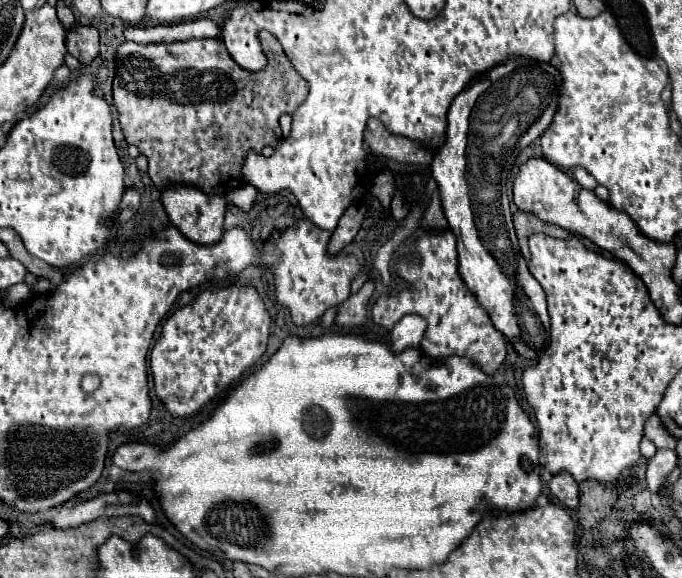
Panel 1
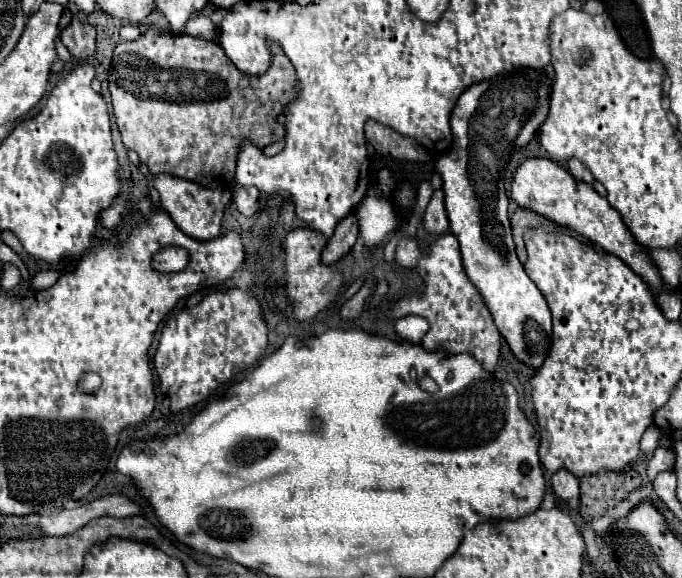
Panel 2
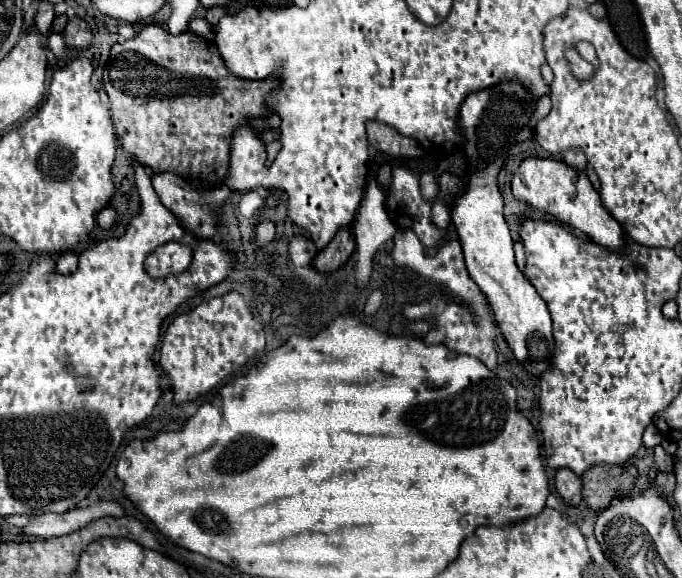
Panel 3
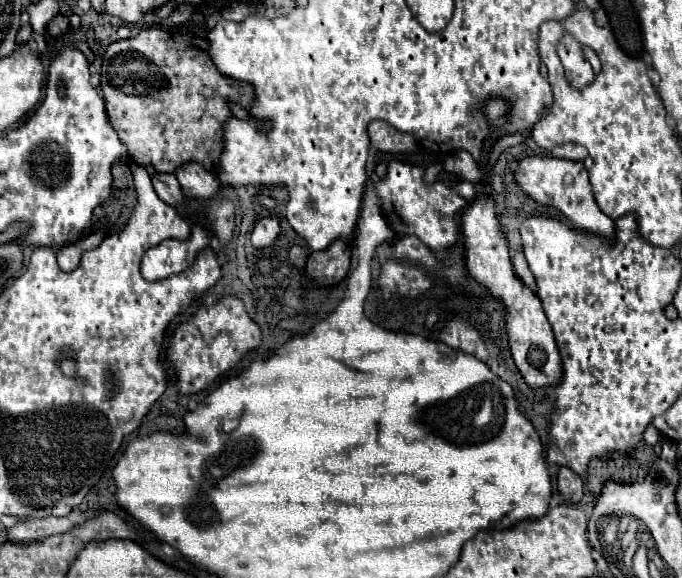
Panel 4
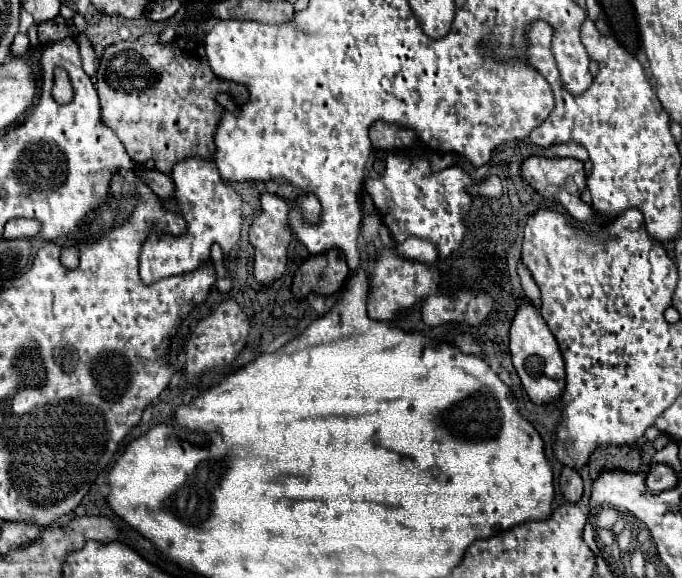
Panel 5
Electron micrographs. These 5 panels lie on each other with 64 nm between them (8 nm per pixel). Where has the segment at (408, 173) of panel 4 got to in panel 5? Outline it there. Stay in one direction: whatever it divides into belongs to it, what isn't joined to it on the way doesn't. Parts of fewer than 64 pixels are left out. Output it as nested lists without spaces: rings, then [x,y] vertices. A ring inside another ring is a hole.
[[[390,154],[386,158],[384,174],[376,180],[368,178],[364,188],[396,244],[400,244],[406,236],[428,238],[438,246],[440,258],[448,258],[462,246],[466,234],[464,220],[472,208],[472,198],[468,194],[472,184],[474,178],[460,166],[432,172],[430,162],[424,158],[410,160],[406,156]]]

